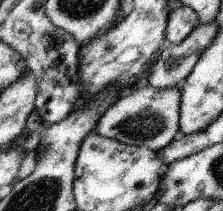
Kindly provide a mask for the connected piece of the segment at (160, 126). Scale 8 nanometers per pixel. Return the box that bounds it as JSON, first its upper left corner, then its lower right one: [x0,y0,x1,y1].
[94,81,179,153]

